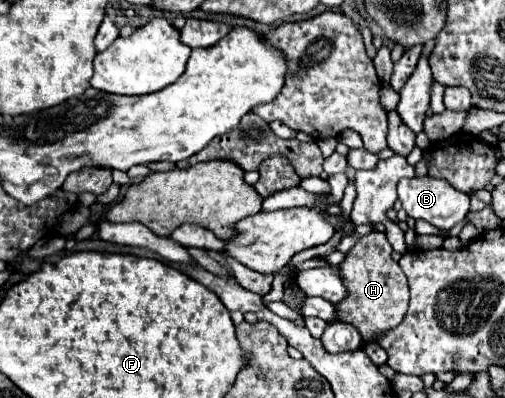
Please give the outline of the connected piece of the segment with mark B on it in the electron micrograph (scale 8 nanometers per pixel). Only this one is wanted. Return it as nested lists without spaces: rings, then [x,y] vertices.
[[[431,176],[403,178],[397,184],[397,196],[399,196],[407,216],[411,216],[415,220],[427,220],[429,224],[433,224],[441,230],[451,230],[455,224],[463,222],[469,212],[469,196],[455,190],[451,184],[447,184],[447,180],[441,180],[441,178],[431,178]]]

